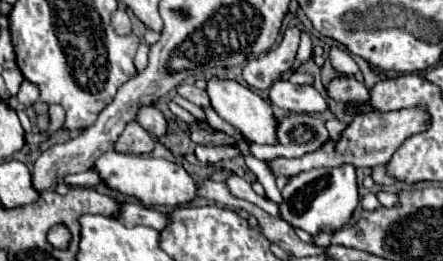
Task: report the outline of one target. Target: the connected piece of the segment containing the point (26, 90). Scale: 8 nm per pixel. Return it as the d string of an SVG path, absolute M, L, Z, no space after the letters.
M22 82L22 86L20 86L20 92L18 92L18 100L22 102L22 104L26 104L26 106L32 106L32 104L36 104L38 102L38 98L40 98L40 94L38 94L38 86L34 86L32 82Z

